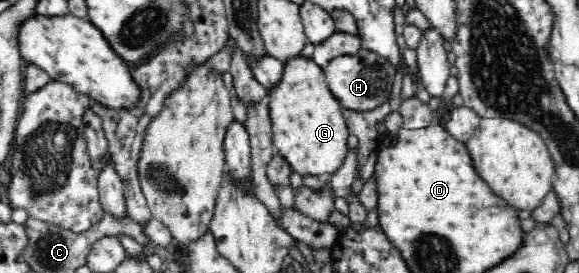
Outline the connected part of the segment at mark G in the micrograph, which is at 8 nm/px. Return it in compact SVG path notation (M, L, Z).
M304 56L295 57L285 63L283 79L279 85L273 85L269 93L269 116L273 122L274 145L278 148L277 153L283 155L285 160L292 166L295 174L313 175L322 177L334 175L343 166L346 155L349 152L349 127L343 116L344 107L333 95L325 81L323 68L317 65L312 58Z

